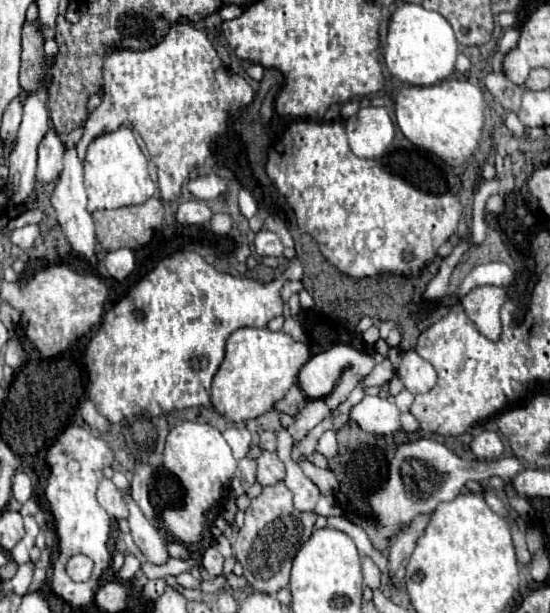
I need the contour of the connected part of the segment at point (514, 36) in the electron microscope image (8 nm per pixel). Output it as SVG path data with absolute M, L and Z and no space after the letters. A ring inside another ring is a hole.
M508 28L508 30L504 32L504 36L500 38L500 42L498 42L498 50L506 54L506 52L510 52L516 44L518 44L518 30L516 30L516 28Z

